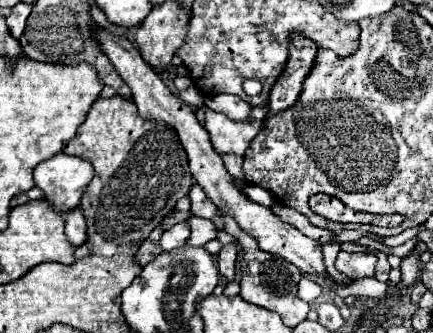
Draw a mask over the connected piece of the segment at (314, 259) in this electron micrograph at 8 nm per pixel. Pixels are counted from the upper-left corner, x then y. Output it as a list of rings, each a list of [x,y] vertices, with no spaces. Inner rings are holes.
[[[107,31],[99,33],[99,43],[103,45],[103,51],[111,57],[111,63],[115,65],[117,73],[123,77],[125,83],[129,83],[131,93],[133,93],[133,101],[139,109],[139,115],[143,119],[159,119],[159,121],[165,121],[171,127],[175,127],[175,131],[179,133],[179,139],[181,139],[181,143],[187,151],[187,157],[189,157],[189,171],[195,177],[197,185],[201,185],[201,189],[207,193],[207,197],[223,213],[233,217],[237,221],[237,225],[259,243],[259,247],[263,251],[279,255],[279,257],[291,261],[293,265],[297,265],[305,273],[313,273],[313,275],[323,277],[325,265],[323,265],[323,255],[321,255],[321,247],[317,245],[317,241],[305,237],[299,229],[295,229],[293,225],[281,221],[281,217],[277,217],[269,207],[263,207],[263,205],[251,201],[241,191],[241,187],[227,173],[221,155],[215,153],[215,149],[211,145],[211,139],[209,139],[209,131],[197,121],[193,109],[187,103],[183,103],[177,95],[173,95],[167,89],[167,85],[163,83],[163,79],[153,69],[149,69],[149,65],[141,57],[139,49],[131,41],[123,39],[123,37],[115,37]]]

